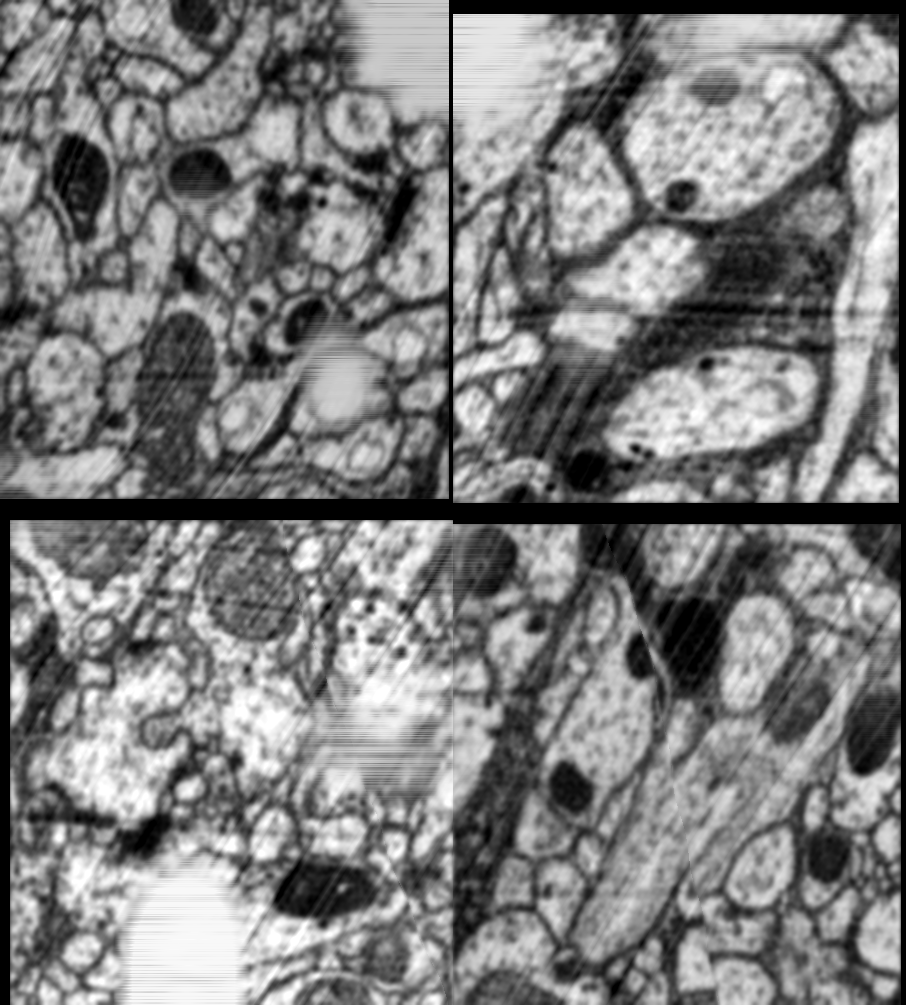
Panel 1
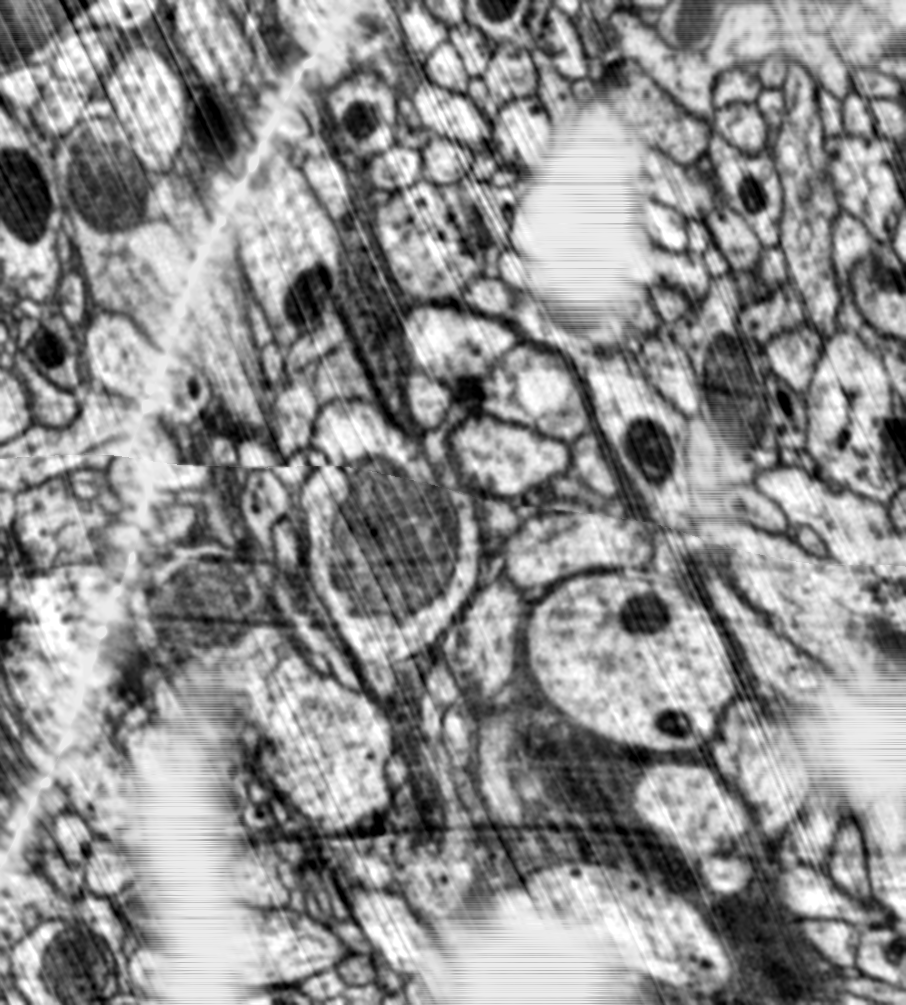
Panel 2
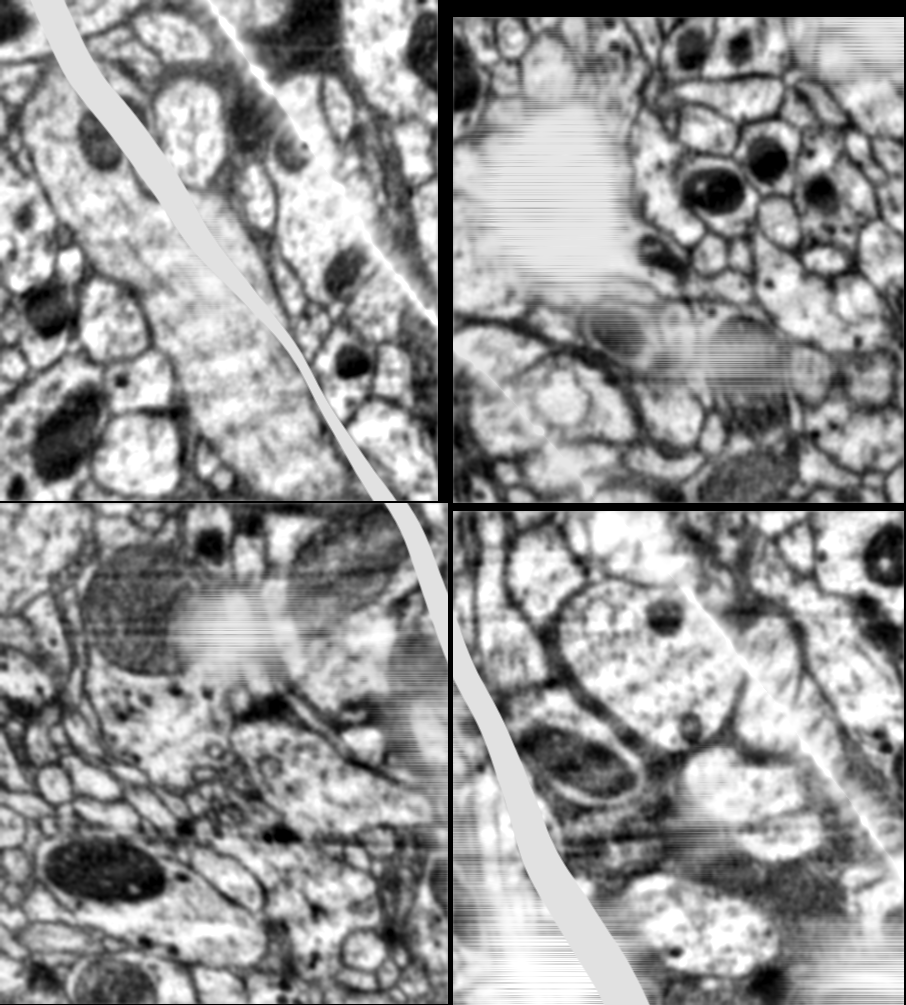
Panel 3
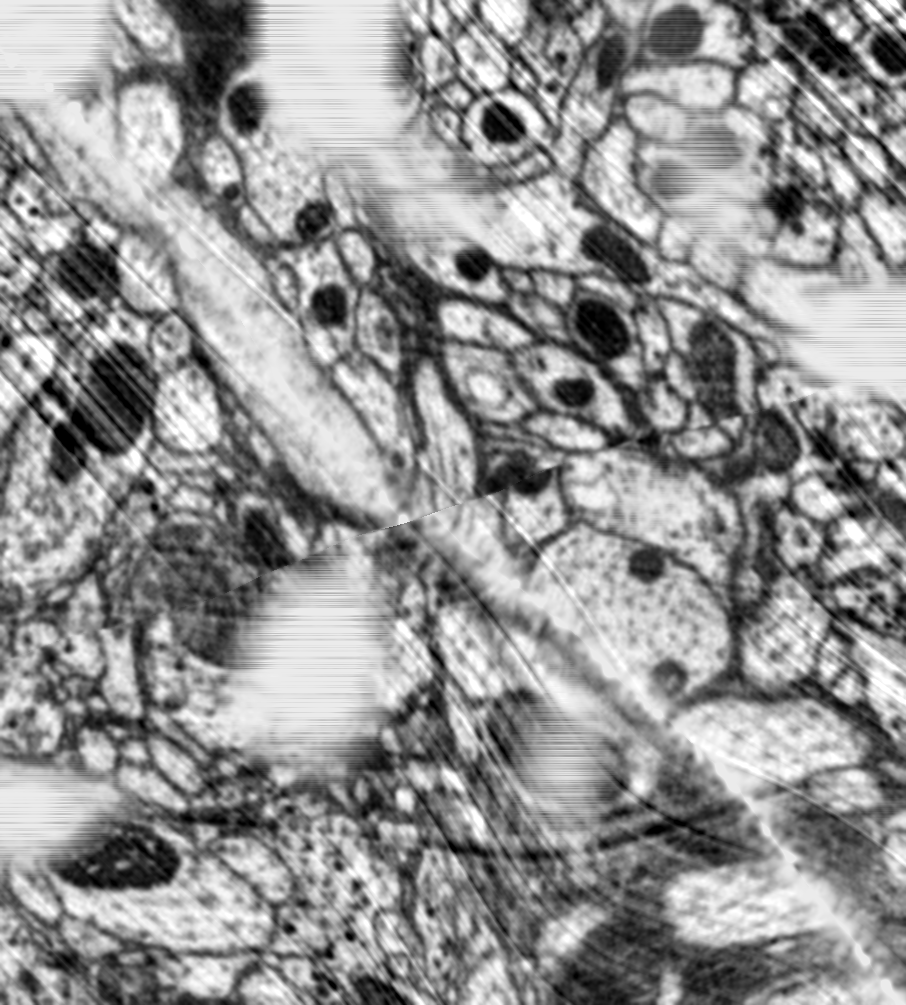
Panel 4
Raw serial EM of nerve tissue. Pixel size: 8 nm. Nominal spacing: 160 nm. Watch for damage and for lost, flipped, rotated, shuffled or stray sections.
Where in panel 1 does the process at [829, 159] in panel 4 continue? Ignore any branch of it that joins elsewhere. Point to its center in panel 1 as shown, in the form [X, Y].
[41, 127]

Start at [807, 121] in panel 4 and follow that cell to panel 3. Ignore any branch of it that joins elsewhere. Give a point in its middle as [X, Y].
[817, 96]

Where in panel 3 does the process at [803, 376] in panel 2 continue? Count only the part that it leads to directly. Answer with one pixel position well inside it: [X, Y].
[845, 315]

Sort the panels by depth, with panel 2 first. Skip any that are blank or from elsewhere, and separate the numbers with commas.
2, 1, 3, 4

